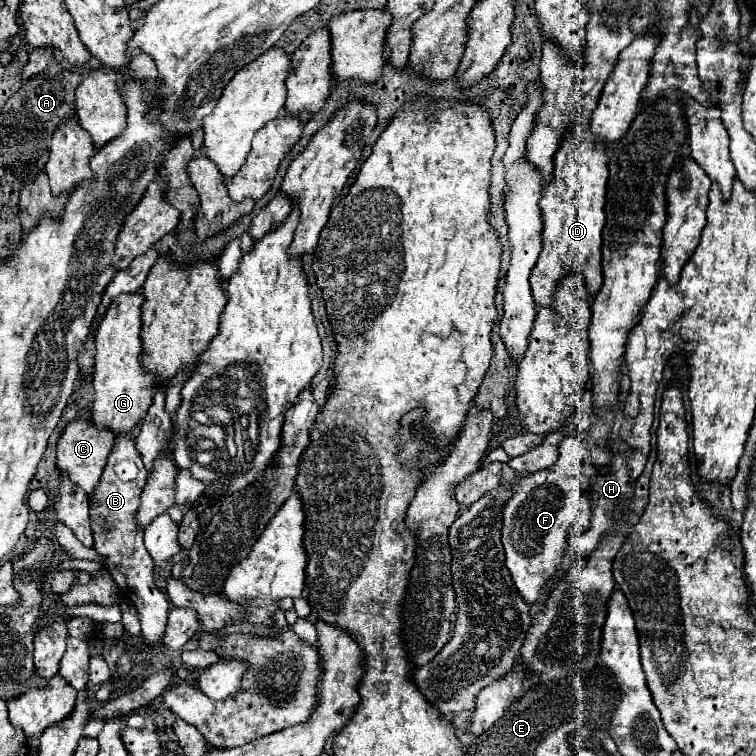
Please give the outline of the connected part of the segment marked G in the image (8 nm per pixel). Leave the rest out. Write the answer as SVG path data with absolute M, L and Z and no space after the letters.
M122 294L110 302L110 310L102 316L96 330L96 356L94 356L94 424L112 428L114 432L130 432L144 418L154 398L154 386L150 386L150 374L142 374L138 366L138 354L142 354L142 294Z

